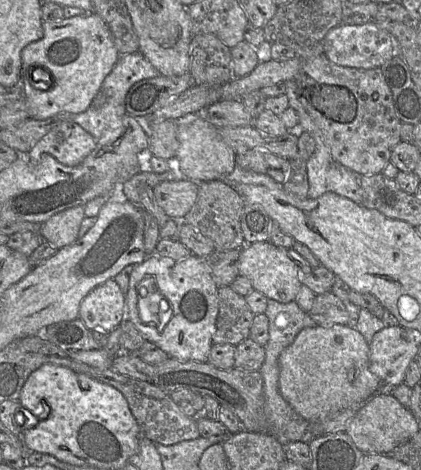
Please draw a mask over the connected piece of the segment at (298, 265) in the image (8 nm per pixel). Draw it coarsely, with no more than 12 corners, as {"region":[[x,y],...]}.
{"region":[[242,247],[239,274],[280,303],[295,300],[312,269],[292,247]]}

